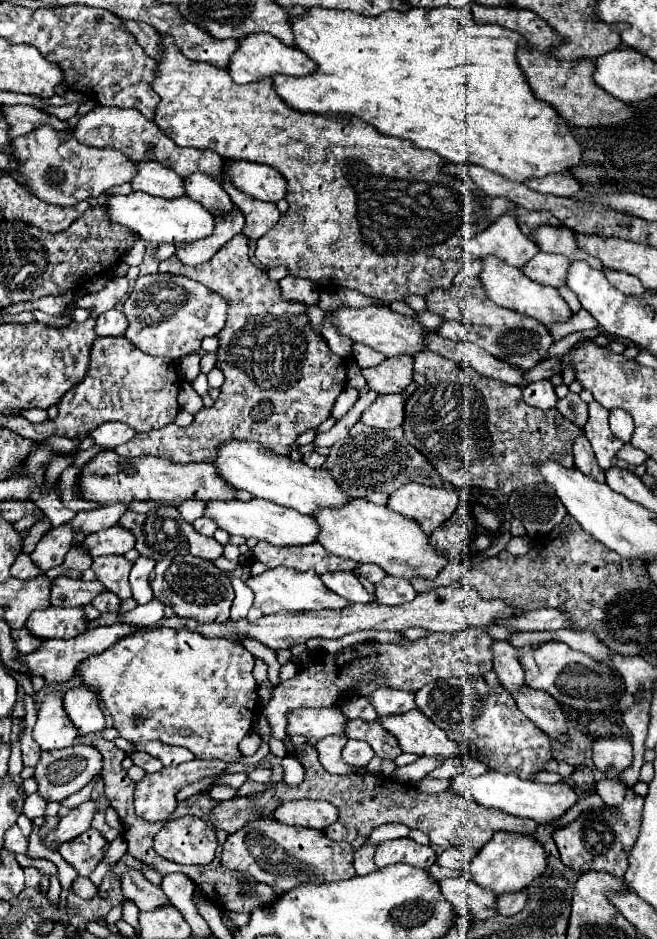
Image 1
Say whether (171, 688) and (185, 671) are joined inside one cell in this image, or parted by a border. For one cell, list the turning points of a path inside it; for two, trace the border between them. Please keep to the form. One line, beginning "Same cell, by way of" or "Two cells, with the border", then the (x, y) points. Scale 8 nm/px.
Same cell, by way of (173, 676)

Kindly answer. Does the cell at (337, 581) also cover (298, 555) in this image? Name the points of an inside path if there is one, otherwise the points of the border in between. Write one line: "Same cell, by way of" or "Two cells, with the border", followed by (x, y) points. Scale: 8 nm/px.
Two cells, with the border (321, 577), (323, 574), (326, 574), (327, 572), (357, 572)

